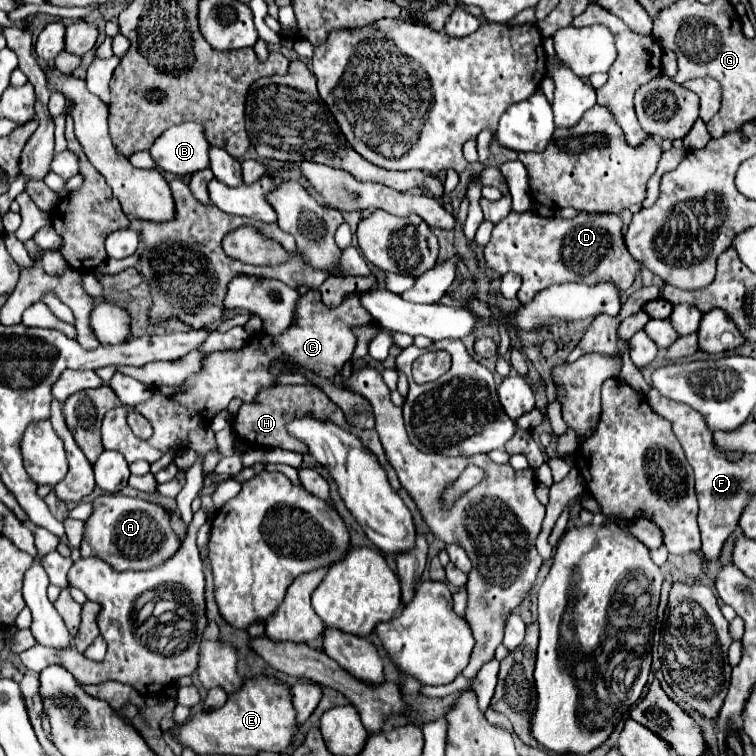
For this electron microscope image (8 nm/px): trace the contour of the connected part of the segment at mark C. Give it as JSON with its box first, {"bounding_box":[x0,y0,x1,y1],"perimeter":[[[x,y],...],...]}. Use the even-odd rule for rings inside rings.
{"bounding_box":[101,288,373,464],"perimeter":[[[309,288],[299,300],[297,310],[291,326],[281,336],[267,336],[263,332],[253,334],[251,340],[239,350],[225,350],[225,352],[211,352],[205,360],[203,372],[195,378],[189,378],[183,386],[159,386],[155,388],[153,400],[148,400],[136,406],[136,410],[153,424],[153,436],[147,440],[139,440],[127,420],[125,408],[113,408],[105,414],[101,426],[101,440],[105,450],[115,450],[125,456],[131,464],[135,460],[159,460],[169,448],[183,448],[187,444],[187,432],[203,426],[205,422],[211,424],[213,416],[227,408],[233,396],[239,396],[243,402],[255,402],[257,394],[263,388],[275,386],[277,378],[271,374],[271,366],[287,356],[295,368],[311,370],[321,378],[333,378],[347,360],[351,360],[353,350],[357,346],[357,336],[351,332],[357,326],[367,326],[373,322],[369,312],[361,306],[357,294],[345,294],[345,300],[337,308],[329,308],[321,300],[319,288]]]}

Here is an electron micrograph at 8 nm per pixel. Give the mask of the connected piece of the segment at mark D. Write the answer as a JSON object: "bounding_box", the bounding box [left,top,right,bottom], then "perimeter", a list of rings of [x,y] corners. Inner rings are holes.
{"bounding_box":[483,210,641,300],"perimeter":[[[533,210],[511,212],[493,228],[491,242],[483,250],[487,268],[497,274],[519,274],[523,284],[519,300],[531,300],[541,288],[561,282],[617,280],[621,290],[627,290],[641,264],[629,254],[623,238],[623,220],[617,214],[579,212],[573,218],[543,218]]]}

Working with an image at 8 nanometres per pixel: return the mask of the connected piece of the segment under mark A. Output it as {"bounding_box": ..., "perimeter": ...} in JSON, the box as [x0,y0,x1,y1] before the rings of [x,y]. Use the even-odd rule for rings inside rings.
{"bounding_box":[81,494,181,570],"perimeter":[[[101,494],[93,500],[93,514],[85,522],[81,556],[105,560],[113,570],[151,570],[171,558],[181,546],[171,528],[171,514],[159,504],[121,494]]]}

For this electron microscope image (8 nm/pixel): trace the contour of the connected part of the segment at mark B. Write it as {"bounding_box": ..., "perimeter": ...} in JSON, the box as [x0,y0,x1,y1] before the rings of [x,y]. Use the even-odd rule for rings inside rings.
{"bounding_box":[149,122,209,176],"perimeter":[[[185,122],[163,132],[149,152],[163,172],[191,176],[191,172],[209,166],[207,150],[209,142],[205,140],[203,128],[195,122]]]}

